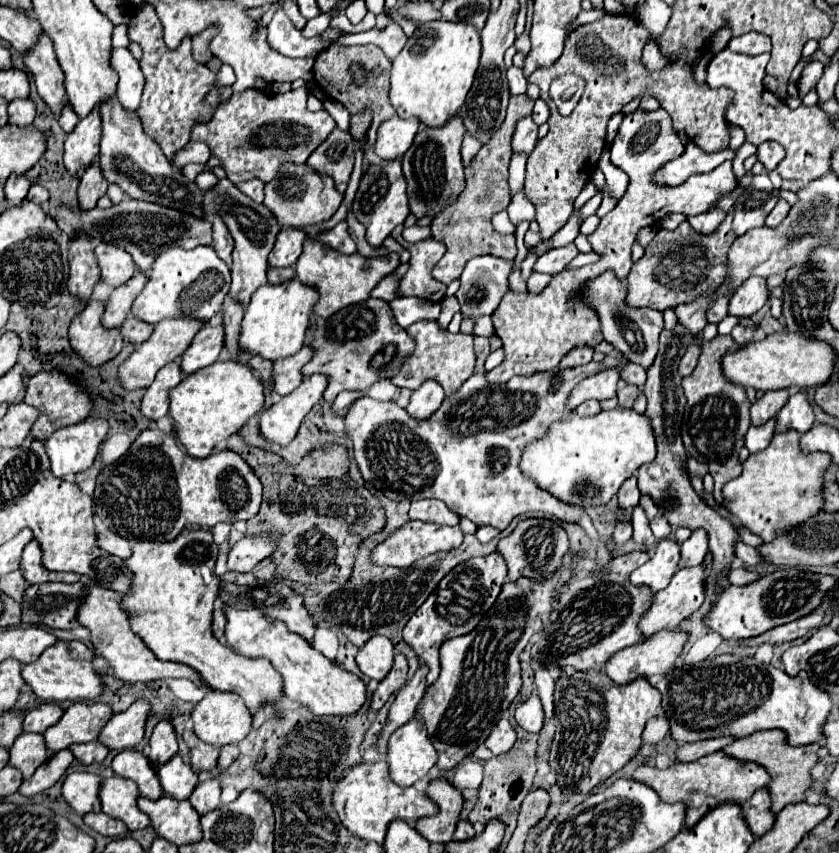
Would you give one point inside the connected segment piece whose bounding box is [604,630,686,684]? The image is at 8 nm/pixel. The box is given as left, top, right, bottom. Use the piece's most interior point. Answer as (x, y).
(655, 656)

